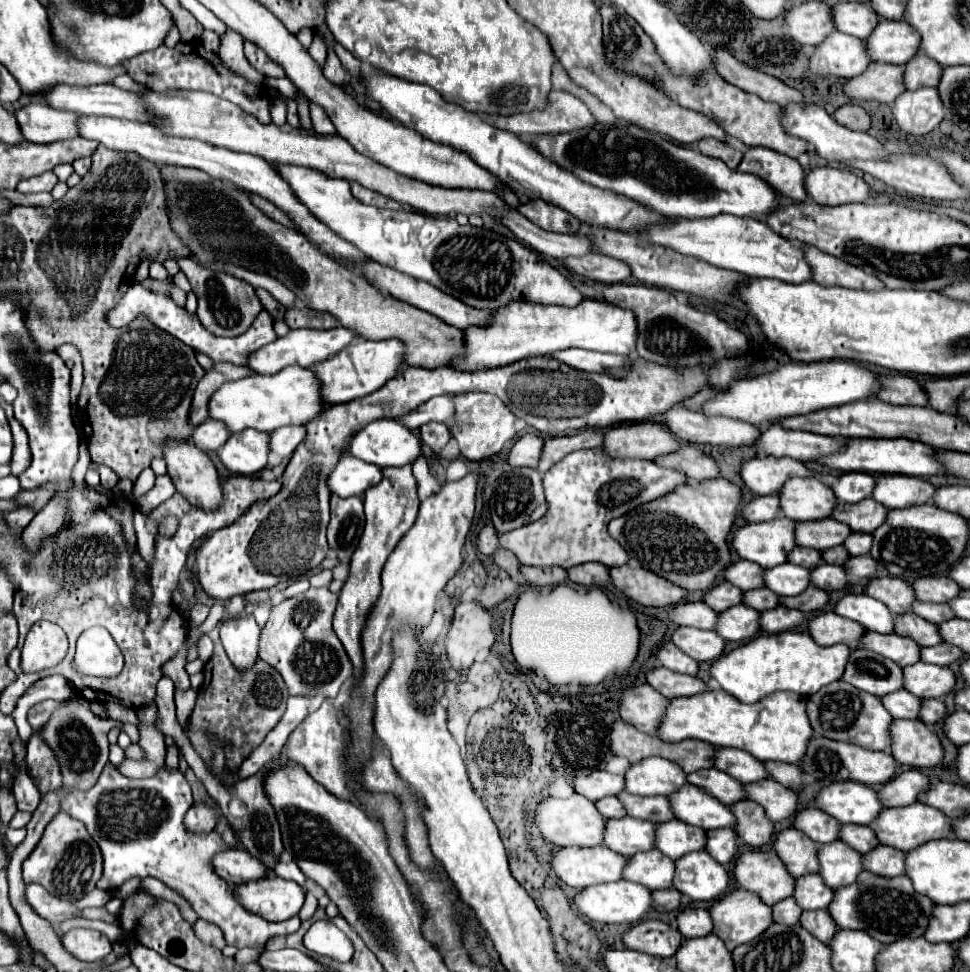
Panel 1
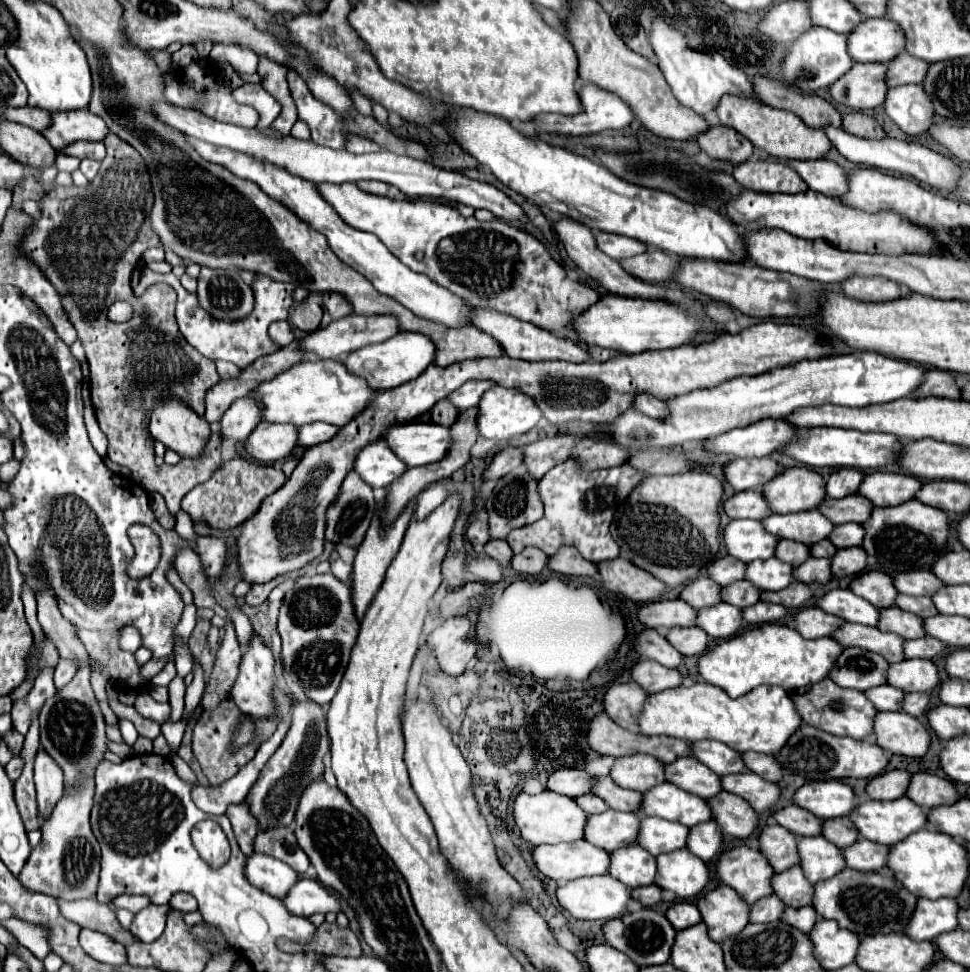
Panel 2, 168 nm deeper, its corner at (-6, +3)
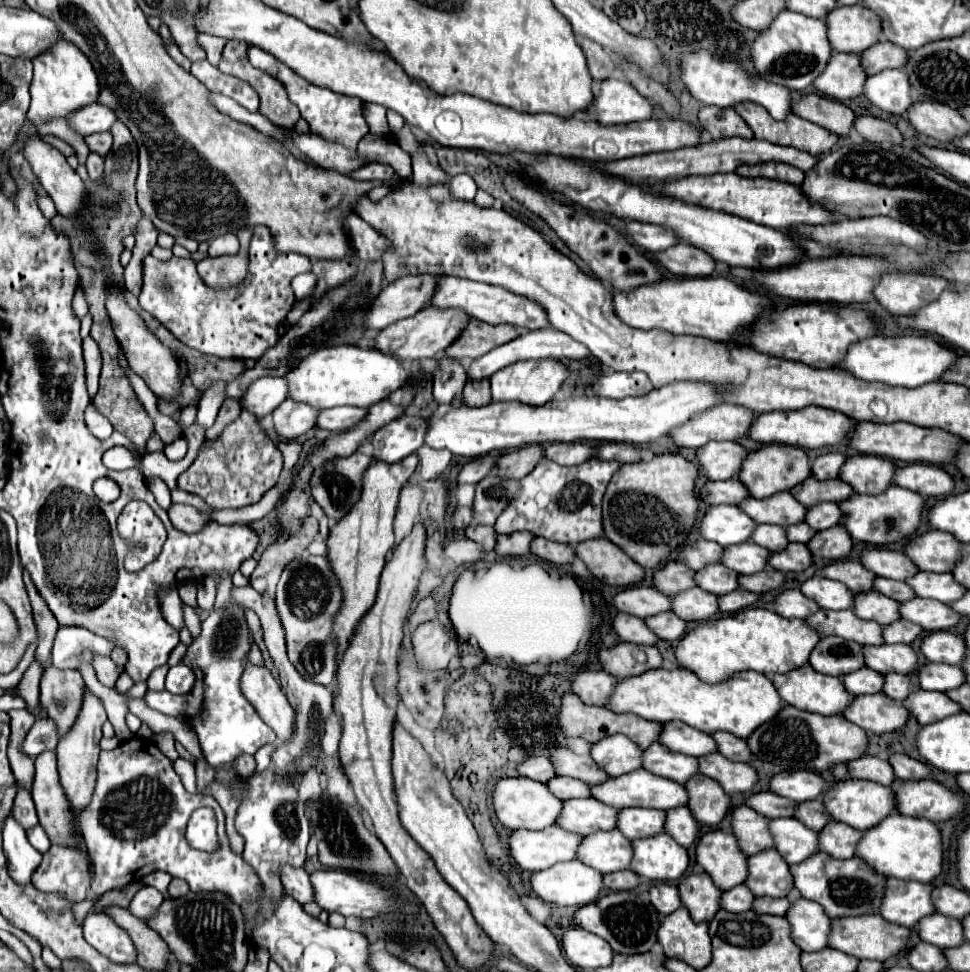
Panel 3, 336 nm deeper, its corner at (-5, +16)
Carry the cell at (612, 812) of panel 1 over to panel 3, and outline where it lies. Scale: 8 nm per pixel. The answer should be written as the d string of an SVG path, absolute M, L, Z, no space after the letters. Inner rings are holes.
M556 776L556 780L548 782L550 792L558 796L560 800L570 800L570 798L590 798L590 786L582 780L568 778L568 776Z

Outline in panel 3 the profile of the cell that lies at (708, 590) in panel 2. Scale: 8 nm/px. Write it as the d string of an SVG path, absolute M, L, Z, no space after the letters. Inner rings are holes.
M668 562L662 570L654 574L654 588L666 592L668 596L674 596L678 592L684 592L696 586L694 574L696 572L682 562Z

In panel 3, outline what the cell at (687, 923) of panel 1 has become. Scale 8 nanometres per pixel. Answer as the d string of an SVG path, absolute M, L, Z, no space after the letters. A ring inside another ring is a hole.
M656 884L656 886L652 886L652 890L650 890L650 902L664 916L672 914L674 910L678 910L682 906L678 888L670 886L670 884Z

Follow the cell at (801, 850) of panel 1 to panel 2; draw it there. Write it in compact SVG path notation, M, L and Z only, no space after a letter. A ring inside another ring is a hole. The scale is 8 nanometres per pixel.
M763 825L757 839L759 839L759 851L767 857L769 865L775 871L783 871L799 863L795 845L797 835L783 829L781 825Z

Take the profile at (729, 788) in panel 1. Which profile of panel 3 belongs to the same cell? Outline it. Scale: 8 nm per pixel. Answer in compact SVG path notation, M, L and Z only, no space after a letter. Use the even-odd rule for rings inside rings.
M654 742L650 748L644 750L644 768L662 778L686 784L692 776L698 774L698 758L688 754L668 752L666 746Z

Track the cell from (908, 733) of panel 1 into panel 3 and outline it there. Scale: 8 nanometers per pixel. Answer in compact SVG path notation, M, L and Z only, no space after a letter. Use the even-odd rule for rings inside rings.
M866 694L856 696L854 704L850 704L842 716L866 732L888 734L902 730L908 724L910 712L886 694Z

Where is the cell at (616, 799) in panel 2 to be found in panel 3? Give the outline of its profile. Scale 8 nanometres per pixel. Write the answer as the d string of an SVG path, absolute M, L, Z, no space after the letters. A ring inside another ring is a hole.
M556 748L550 758L556 764L556 772L560 776L570 776L570 778L578 778L586 784L602 784L606 782L610 776L590 758L590 756L578 756L574 754L570 748Z

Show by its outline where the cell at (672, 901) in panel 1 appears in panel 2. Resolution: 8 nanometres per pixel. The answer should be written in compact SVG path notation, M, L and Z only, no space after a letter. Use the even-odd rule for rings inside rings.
M657 885L637 887L637 889L633 889L633 899L639 901L643 907L653 907L661 901L661 889Z

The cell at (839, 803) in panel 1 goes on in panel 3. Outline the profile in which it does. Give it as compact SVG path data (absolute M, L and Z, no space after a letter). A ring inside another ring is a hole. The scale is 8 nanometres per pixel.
M792 770L792 772L780 772L770 782L772 792L800 802L822 798L822 794L830 788L830 784L812 770Z

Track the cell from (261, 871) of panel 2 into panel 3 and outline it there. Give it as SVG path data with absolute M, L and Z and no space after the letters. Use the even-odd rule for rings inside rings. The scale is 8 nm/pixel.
M282 864L280 878L282 878L284 892L288 896L292 896L294 900L298 900L300 904L314 900L314 890L310 888L310 878L304 868L294 868L290 864Z

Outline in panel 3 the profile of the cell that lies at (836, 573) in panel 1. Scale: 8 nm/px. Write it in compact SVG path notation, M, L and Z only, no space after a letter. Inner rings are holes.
M788 544L786 550L774 552L770 566L780 572L800 572L812 564L812 552L806 544Z

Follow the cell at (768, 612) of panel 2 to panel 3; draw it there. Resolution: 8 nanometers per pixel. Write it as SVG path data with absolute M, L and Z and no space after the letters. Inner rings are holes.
M738 588L738 592L730 592L726 596L720 596L720 612L740 612L748 606L752 606L754 602L760 600L760 594L754 592L746 592L744 588Z

